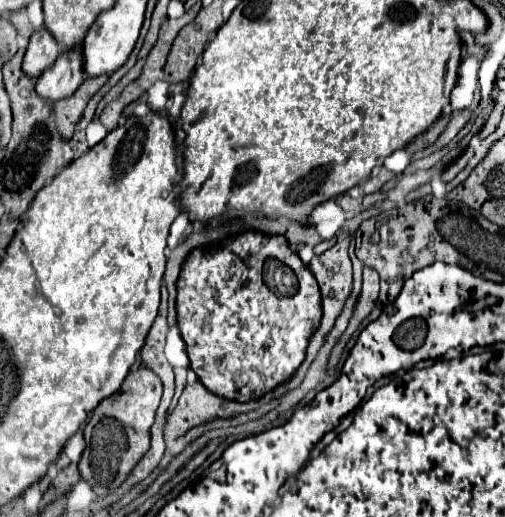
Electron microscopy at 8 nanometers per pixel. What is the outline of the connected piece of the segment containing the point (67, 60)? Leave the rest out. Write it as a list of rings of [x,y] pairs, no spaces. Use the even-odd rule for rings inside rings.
[[[74,48],[70,52],[60,54],[54,66],[50,66],[36,80],[36,92],[44,100],[50,100],[50,104],[56,104],[58,100],[72,96],[82,84],[82,80],[82,54],[80,48]]]

